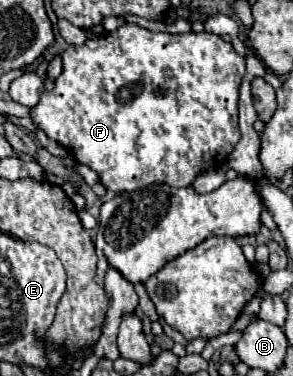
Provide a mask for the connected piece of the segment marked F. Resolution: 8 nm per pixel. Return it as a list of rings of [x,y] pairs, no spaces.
[[[127,23],[119,27],[113,33],[107,33],[101,39],[87,39],[83,45],[69,45],[65,53],[61,55],[63,59],[63,71],[55,79],[55,87],[51,91],[43,91],[43,97],[39,99],[39,105],[31,107],[31,121],[35,127],[45,131],[45,135],[57,143],[61,143],[79,163],[95,169],[101,177],[101,183],[115,191],[135,191],[153,183],[167,183],[175,187],[189,187],[193,179],[205,171],[205,169],[217,169],[221,167],[235,145],[239,143],[239,123],[237,123],[237,103],[239,103],[239,87],[245,75],[245,59],[235,53],[231,43],[223,41],[219,35],[213,33],[187,33],[187,35],[171,35],[171,33],[153,33],[147,31],[139,25]]]

